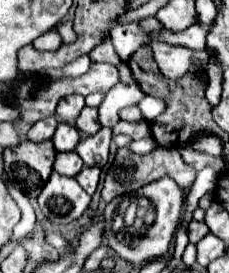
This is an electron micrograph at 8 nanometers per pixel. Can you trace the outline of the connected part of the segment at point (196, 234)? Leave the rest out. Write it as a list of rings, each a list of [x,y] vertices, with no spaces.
[[[191,221],[187,227],[187,235],[189,235],[191,243],[199,243],[207,233],[209,233],[209,227],[205,223],[199,223],[199,221]]]

